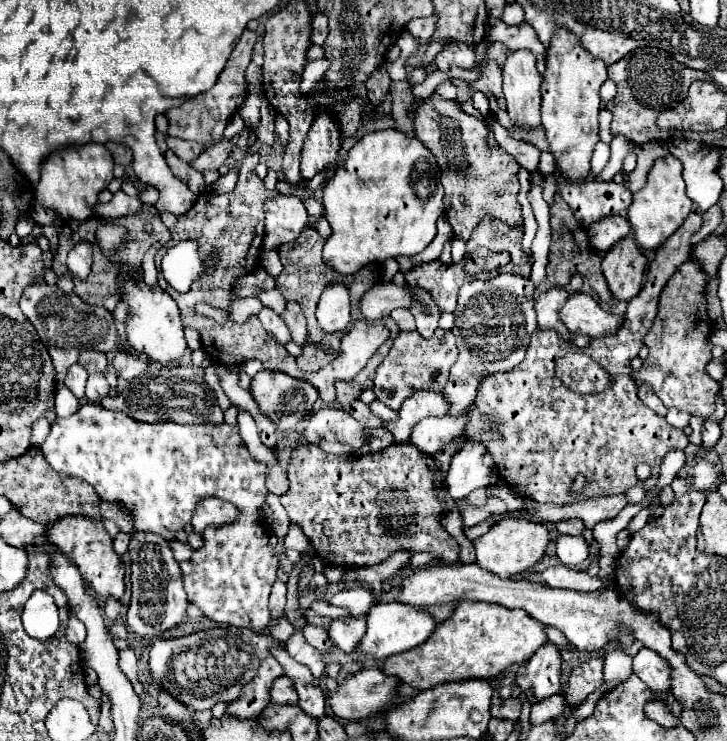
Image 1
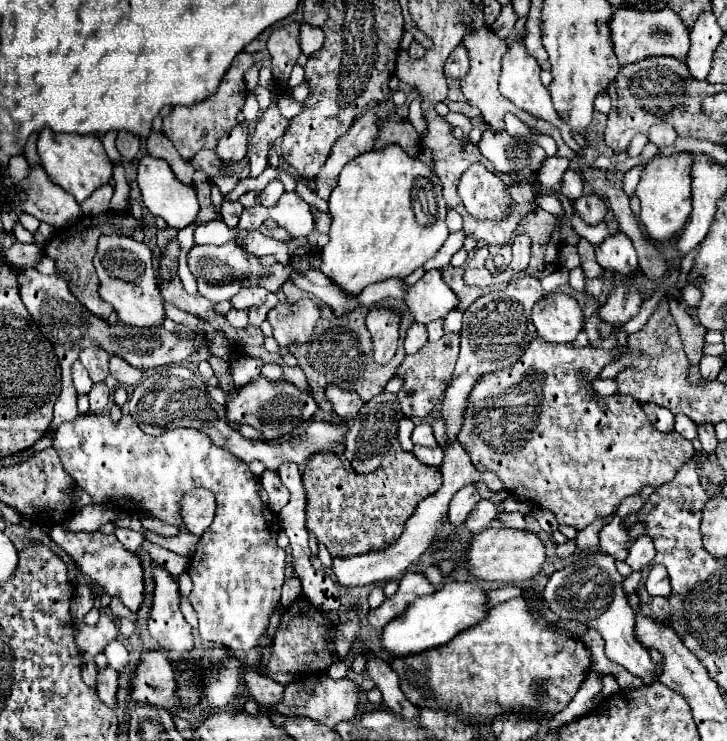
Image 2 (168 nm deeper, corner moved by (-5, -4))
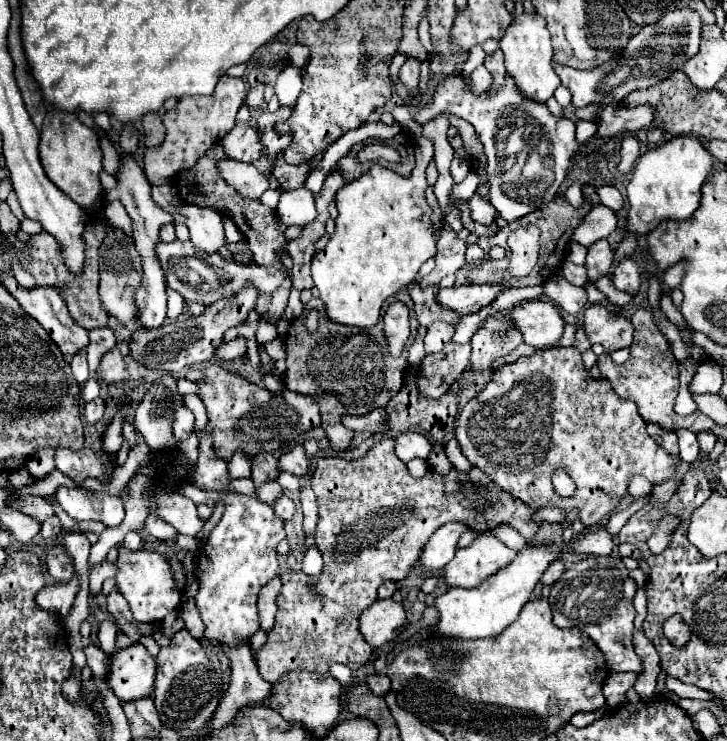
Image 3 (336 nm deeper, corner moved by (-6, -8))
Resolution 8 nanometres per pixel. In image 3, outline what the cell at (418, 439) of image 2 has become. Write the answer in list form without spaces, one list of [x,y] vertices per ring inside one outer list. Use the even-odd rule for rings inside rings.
[[[404,432],[394,438],[396,444],[396,456],[402,462],[408,462],[412,458],[428,458],[432,444],[430,440],[420,432]]]

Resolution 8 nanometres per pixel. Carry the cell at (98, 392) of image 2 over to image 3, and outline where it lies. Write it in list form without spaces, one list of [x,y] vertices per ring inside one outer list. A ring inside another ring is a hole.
[[[96,398],[92,402],[86,402],[84,404],[84,420],[88,424],[96,424],[104,414],[104,400],[102,398]]]

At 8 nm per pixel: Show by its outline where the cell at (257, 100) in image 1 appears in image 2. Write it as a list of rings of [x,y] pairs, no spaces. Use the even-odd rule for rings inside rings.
[[[257,86],[253,92],[255,92],[255,98],[257,98],[257,102],[259,102],[261,110],[267,110],[267,108],[269,108],[269,104],[273,102],[273,100],[271,100],[271,90],[269,90],[269,88],[265,88],[265,86]]]

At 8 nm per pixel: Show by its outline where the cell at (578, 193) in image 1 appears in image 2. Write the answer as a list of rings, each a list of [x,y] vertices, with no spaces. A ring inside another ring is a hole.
[[[589,194],[589,196],[581,196],[577,200],[571,202],[573,204],[573,210],[579,214],[579,218],[589,224],[589,226],[595,226],[599,222],[603,222],[605,218],[605,200],[595,196],[595,194]]]

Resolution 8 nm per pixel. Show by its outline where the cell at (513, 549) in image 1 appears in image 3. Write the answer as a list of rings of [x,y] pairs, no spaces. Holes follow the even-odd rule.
[[[480,534],[470,546],[458,548],[452,562],[444,568],[448,588],[474,588],[516,558],[516,550],[502,544],[494,534]]]

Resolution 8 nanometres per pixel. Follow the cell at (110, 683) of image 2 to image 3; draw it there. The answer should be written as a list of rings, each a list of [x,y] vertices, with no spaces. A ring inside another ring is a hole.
[[[94,642],[86,644],[84,654],[88,658],[88,666],[90,666],[90,670],[92,670],[94,676],[100,678],[100,676],[106,676],[108,674],[108,656]]]

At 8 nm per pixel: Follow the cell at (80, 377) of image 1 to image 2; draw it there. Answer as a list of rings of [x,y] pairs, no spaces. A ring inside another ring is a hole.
[[[81,362],[73,364],[73,386],[75,386],[77,394],[87,394],[91,390],[91,386],[93,386],[93,382],[91,382],[91,378],[89,378],[89,374],[83,368]]]

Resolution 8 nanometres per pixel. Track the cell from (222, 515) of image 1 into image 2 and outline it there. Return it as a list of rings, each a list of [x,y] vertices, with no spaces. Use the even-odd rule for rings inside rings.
[[[195,488],[181,500],[183,522],[191,534],[201,536],[215,518],[215,498],[203,488]]]

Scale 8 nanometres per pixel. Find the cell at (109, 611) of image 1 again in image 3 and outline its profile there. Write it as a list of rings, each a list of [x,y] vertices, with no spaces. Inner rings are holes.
[[[112,588],[112,592],[106,596],[106,608],[110,610],[110,614],[114,616],[118,628],[130,636],[132,640],[140,640],[144,634],[152,634],[156,628],[152,624],[140,624],[132,618],[132,612],[128,608],[128,602],[124,600],[124,596],[120,594],[118,588]]]

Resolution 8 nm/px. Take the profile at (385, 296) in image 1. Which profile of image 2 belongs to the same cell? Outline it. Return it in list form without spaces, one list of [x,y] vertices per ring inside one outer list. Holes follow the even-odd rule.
[[[439,270],[425,272],[421,280],[411,284],[407,296],[403,298],[407,310],[419,324],[429,324],[437,318],[447,316],[457,306],[457,296],[443,282]]]

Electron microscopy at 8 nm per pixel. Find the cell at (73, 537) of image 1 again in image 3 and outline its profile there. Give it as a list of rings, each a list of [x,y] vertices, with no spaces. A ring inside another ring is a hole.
[[[122,548],[118,550],[118,574],[116,574],[116,586],[128,600],[134,620],[138,622],[162,622],[166,614],[174,612],[182,604],[182,592],[178,592],[170,562],[164,554],[156,550],[128,550]]]

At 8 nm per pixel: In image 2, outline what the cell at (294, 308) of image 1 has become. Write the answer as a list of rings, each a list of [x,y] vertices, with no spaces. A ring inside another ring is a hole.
[[[308,297],[293,305],[279,302],[267,314],[267,320],[273,326],[273,338],[279,346],[305,344],[319,318],[320,305]]]

